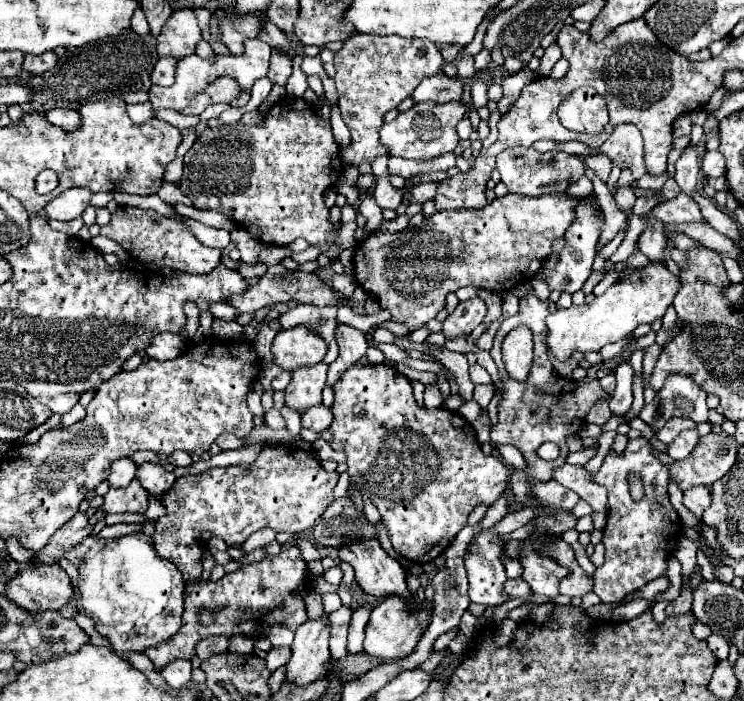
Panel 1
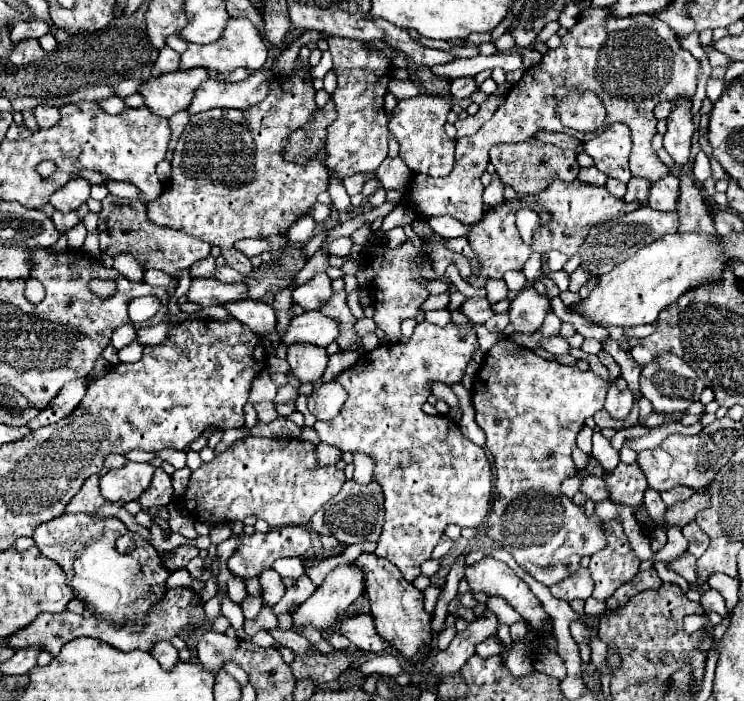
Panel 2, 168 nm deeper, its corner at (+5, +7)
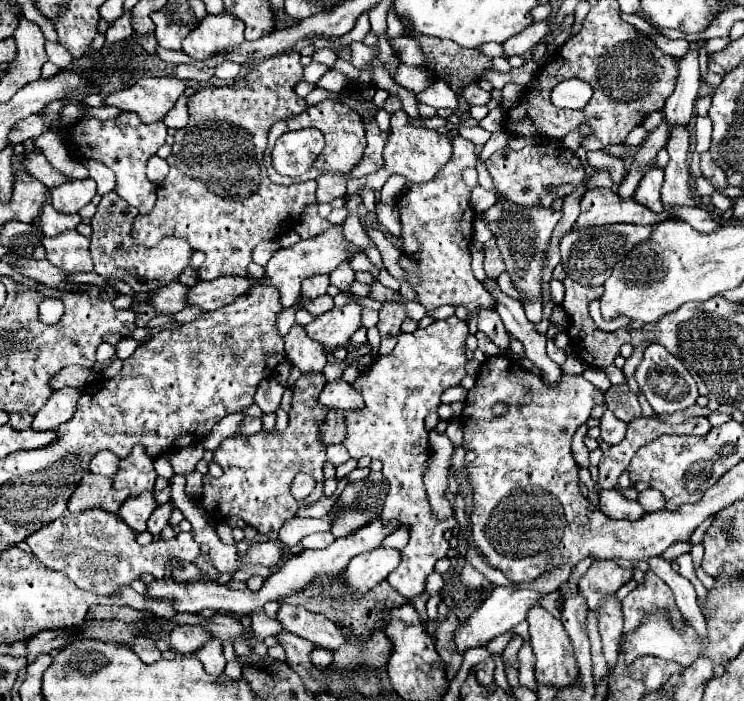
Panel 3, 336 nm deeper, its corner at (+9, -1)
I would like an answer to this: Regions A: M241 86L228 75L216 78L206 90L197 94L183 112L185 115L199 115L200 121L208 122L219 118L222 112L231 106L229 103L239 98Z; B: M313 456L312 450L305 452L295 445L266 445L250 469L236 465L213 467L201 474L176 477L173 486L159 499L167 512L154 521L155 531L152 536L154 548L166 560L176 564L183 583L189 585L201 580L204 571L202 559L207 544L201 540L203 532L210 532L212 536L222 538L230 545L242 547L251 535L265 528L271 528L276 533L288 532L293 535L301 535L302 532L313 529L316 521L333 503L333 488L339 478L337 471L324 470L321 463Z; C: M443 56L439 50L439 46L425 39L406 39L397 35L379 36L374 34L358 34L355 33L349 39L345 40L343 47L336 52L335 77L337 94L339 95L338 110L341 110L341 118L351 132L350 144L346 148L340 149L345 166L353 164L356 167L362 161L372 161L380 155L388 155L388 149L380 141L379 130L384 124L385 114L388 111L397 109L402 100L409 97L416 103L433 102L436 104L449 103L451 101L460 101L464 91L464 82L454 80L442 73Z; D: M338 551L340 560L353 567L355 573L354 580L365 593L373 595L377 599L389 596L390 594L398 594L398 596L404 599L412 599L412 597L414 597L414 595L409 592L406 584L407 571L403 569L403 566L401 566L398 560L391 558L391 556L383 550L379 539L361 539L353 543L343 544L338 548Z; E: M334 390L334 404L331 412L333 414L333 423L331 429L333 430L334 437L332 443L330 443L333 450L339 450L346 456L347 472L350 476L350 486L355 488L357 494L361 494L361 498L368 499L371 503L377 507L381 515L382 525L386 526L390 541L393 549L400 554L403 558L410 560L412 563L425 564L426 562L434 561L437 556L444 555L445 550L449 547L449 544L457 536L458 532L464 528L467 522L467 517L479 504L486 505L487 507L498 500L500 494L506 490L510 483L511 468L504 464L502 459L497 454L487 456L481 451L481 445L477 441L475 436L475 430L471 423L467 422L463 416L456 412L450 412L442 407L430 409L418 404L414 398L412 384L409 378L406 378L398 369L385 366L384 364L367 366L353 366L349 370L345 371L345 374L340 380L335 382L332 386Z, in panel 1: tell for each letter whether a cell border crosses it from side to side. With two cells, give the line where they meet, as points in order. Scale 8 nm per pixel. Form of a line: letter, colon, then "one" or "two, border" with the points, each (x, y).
A: two, border (228, 105), (224, 101), (211, 103), (198, 114)
B: one
C: two, border (441, 73), (439, 72), (425, 78), (412, 91), (412, 96)
D: one
E: one

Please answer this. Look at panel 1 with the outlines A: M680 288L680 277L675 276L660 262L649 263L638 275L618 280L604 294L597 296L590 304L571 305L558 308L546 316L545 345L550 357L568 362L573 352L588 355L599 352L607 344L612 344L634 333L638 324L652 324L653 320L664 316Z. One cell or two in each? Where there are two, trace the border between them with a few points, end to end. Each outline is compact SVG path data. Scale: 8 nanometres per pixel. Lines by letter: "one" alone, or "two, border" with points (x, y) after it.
A: one

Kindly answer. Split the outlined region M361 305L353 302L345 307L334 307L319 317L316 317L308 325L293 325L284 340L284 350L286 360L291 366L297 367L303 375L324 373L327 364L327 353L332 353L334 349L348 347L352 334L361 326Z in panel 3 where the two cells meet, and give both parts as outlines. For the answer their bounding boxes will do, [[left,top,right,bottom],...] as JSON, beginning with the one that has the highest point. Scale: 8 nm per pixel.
[[304,302,363,353],[284,325,327,375]]

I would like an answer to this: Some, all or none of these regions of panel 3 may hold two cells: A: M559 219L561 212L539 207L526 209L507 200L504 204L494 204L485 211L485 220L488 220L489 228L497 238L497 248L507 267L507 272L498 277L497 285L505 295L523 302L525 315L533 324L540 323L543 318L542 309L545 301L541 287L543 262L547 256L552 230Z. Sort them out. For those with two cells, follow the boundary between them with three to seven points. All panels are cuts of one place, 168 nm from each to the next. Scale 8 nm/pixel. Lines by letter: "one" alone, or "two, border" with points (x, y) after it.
A: two, border (507, 271), (512, 283), (520, 293), (520, 299)

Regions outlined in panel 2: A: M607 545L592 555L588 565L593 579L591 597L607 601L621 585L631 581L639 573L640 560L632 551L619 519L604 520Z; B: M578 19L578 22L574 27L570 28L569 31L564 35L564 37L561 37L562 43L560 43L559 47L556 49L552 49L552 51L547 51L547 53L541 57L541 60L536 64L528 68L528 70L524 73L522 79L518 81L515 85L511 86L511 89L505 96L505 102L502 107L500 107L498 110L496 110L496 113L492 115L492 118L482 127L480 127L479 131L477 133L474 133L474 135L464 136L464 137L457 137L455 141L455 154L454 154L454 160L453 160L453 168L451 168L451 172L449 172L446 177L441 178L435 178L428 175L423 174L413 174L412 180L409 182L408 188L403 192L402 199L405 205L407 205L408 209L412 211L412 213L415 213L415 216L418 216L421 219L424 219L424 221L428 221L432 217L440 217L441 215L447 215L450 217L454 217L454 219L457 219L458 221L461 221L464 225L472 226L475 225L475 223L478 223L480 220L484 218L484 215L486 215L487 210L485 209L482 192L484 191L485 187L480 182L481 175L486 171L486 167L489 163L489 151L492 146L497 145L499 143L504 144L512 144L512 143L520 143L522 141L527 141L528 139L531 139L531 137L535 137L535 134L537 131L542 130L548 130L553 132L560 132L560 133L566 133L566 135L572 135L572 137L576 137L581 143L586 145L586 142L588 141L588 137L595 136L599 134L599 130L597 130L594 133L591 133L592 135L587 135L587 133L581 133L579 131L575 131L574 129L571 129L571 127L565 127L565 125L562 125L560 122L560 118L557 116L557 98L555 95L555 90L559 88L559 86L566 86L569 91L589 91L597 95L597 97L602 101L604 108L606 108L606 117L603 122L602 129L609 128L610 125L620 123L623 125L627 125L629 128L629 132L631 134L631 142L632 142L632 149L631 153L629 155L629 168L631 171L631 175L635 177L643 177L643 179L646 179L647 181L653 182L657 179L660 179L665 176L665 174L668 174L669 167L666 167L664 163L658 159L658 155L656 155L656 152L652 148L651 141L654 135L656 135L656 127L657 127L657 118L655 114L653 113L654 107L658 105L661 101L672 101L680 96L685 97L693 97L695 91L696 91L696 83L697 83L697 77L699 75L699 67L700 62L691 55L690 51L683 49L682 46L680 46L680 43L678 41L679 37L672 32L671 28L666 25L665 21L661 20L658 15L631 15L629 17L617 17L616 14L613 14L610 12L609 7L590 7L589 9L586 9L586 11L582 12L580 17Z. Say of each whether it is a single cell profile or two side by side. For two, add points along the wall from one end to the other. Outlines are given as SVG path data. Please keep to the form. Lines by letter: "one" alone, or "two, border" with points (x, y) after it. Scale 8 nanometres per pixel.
A: one
B: one

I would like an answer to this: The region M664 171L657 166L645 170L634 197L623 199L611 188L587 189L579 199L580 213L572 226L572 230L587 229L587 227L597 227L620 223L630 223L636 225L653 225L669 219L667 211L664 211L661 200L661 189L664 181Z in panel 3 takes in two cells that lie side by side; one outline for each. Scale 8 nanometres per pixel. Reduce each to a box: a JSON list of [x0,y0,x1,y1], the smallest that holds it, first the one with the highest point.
[[634,166,664,213],[572,188,669,230]]

